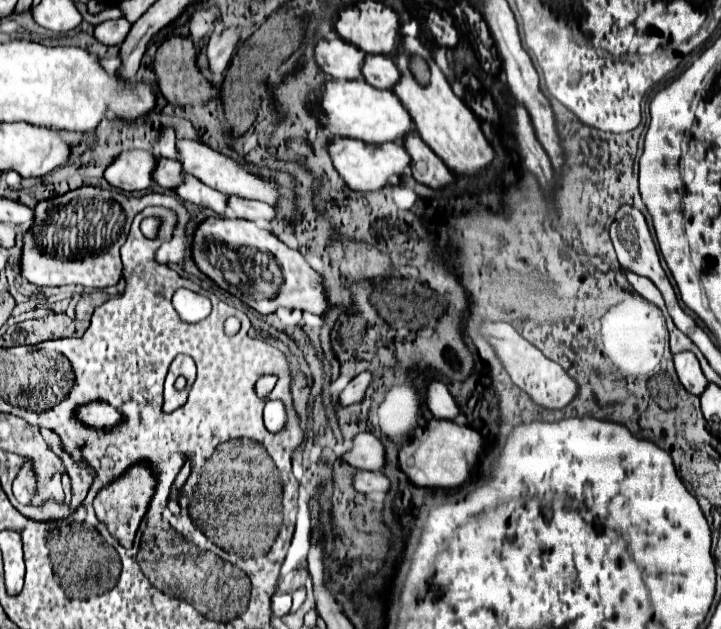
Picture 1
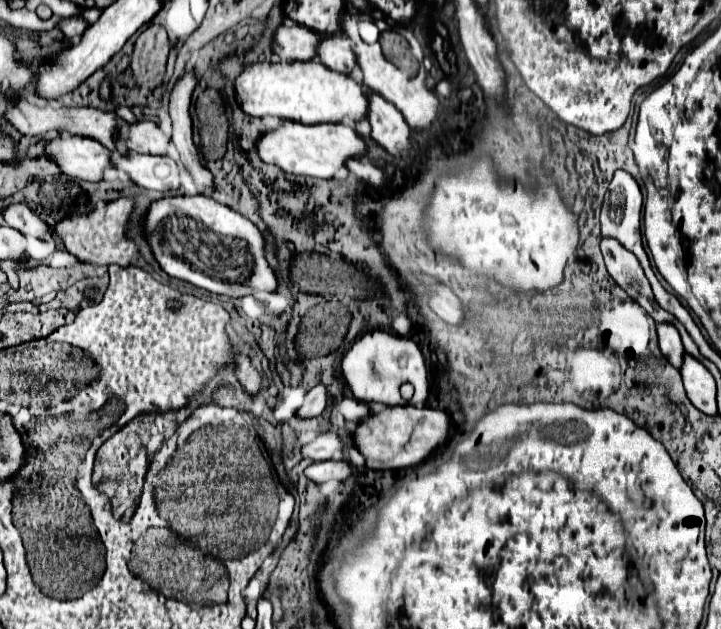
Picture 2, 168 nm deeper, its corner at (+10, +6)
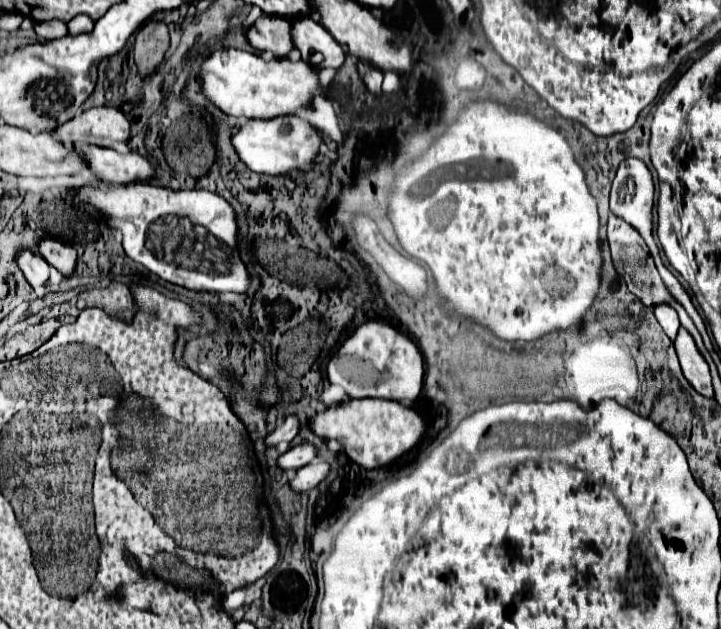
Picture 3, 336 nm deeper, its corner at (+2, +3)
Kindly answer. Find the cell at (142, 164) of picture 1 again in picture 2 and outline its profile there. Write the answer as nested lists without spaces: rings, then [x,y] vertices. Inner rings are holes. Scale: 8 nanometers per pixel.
[[[64,136],[54,138],[46,146],[48,156],[62,168],[64,174],[88,182],[102,182],[104,172],[110,168],[110,150],[92,138]]]

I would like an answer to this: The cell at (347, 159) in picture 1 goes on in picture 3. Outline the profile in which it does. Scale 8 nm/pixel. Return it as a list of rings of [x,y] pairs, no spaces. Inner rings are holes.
[[[274,117],[274,119],[258,119],[258,121],[248,121],[238,127],[236,133],[232,133],[232,147],[240,161],[254,173],[264,173],[264,175],[284,175],[292,171],[294,167],[302,165],[312,165],[318,157],[318,149],[322,145],[322,139],[318,131],[294,117]]]

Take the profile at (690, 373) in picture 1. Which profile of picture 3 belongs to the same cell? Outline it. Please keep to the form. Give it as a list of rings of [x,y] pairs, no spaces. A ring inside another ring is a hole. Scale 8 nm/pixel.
[[[666,303],[656,305],[656,307],[654,307],[654,315],[656,315],[658,323],[662,325],[664,333],[666,333],[670,339],[674,339],[676,333],[678,333],[678,327],[680,327],[680,321],[678,321],[678,315],[676,315],[674,307],[670,307],[670,305],[666,305]]]

